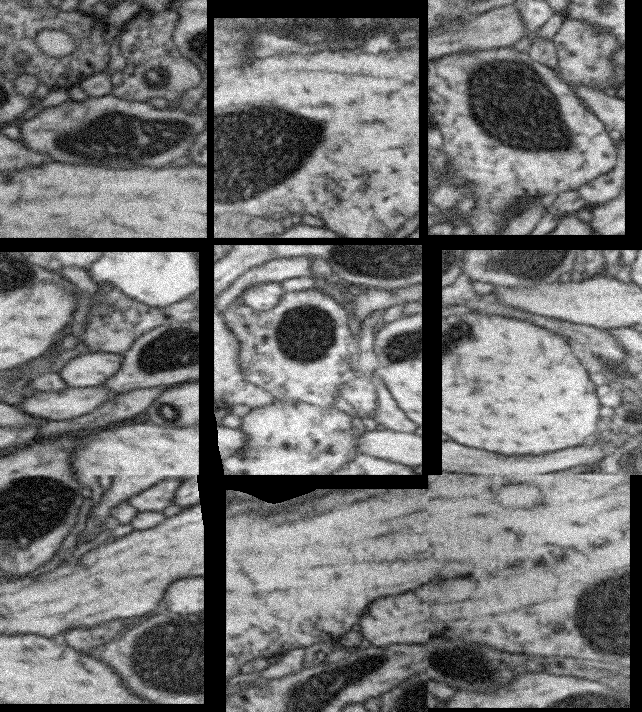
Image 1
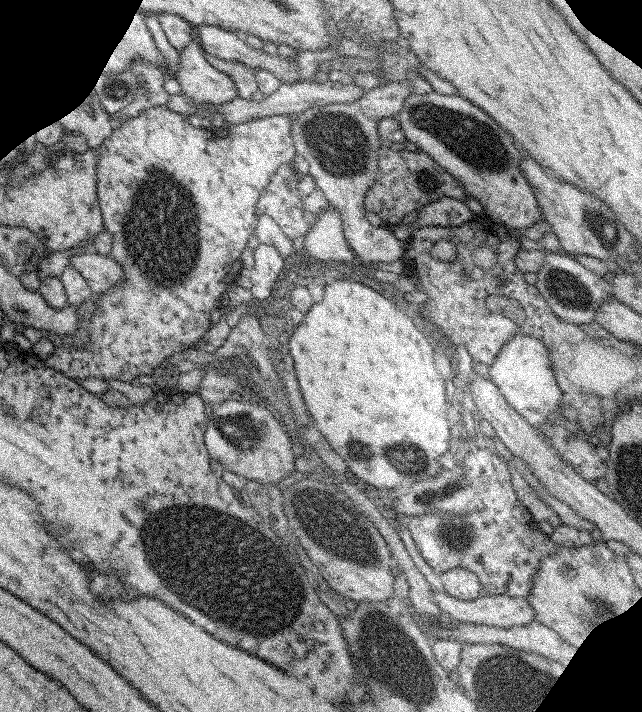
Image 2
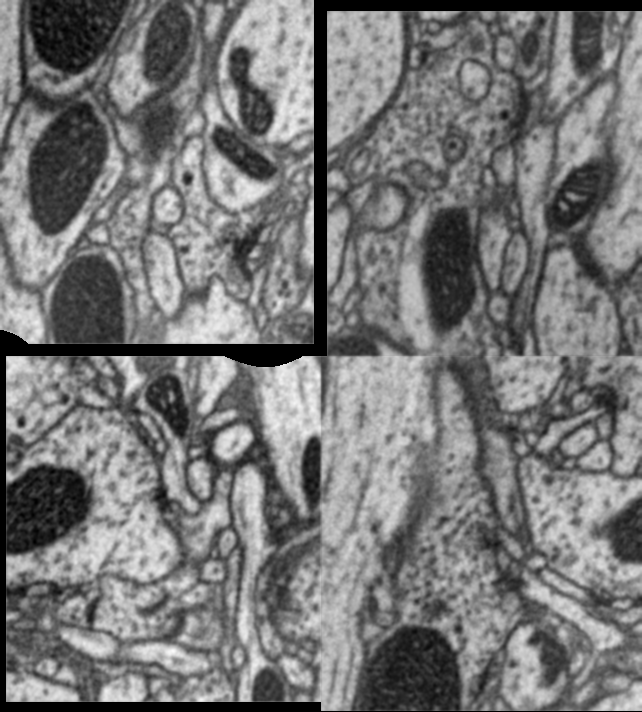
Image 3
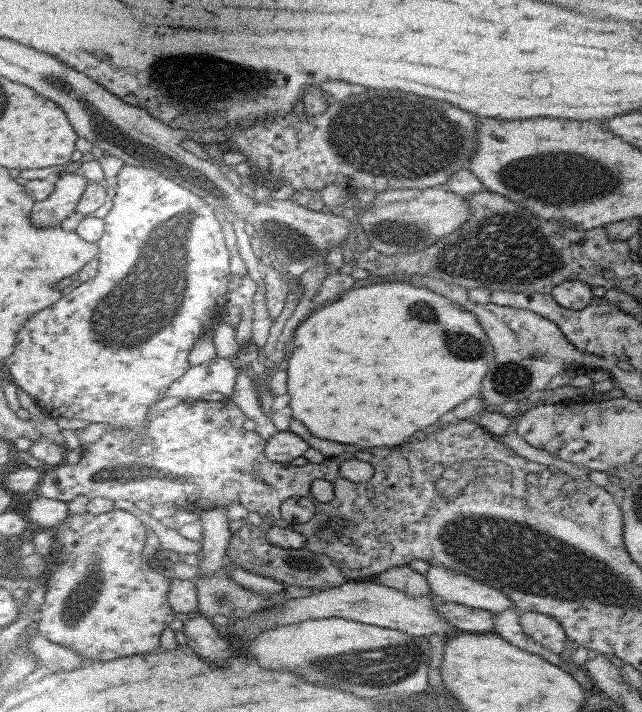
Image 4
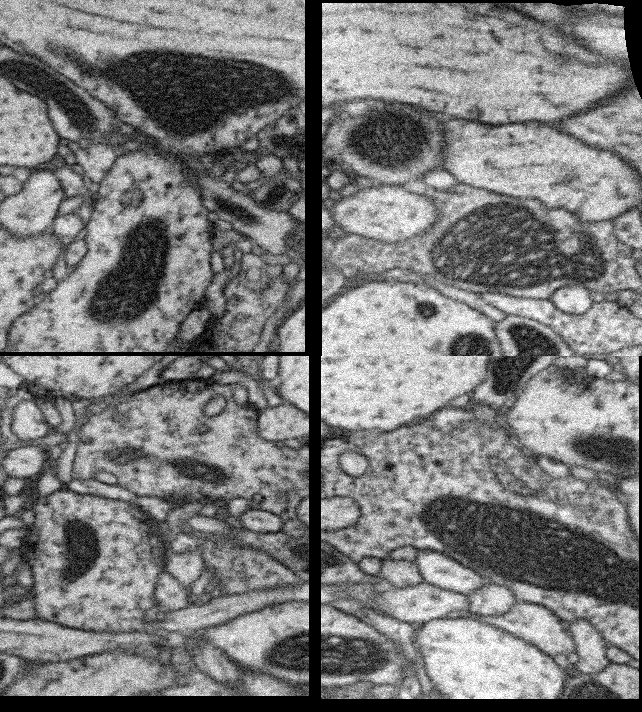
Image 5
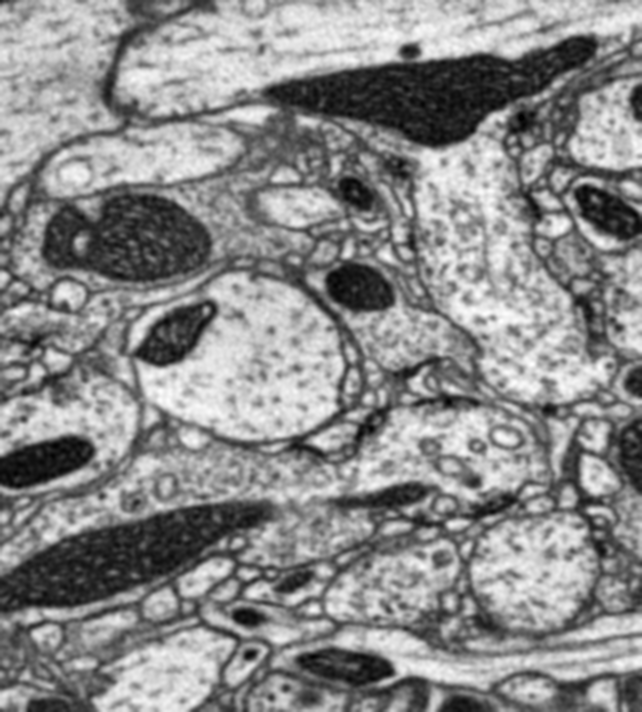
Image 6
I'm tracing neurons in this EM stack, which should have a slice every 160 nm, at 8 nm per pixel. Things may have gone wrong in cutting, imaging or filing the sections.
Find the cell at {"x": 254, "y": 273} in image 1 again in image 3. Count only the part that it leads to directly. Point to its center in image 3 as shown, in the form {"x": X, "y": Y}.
{"x": 166, "y": 287}

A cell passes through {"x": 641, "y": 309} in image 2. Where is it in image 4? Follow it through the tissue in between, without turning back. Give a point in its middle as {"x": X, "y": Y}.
{"x": 469, "y": 620}

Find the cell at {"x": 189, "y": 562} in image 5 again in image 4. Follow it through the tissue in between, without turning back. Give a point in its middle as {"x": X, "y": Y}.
{"x": 216, "y": 523}

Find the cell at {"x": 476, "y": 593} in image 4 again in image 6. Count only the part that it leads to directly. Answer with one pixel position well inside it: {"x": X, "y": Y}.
{"x": 192, "y": 585}

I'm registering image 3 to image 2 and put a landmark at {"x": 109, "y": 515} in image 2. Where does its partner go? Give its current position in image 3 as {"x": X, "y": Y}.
{"x": 408, "y": 584}

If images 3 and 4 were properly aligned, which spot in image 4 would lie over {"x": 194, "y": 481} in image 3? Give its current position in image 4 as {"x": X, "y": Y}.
{"x": 49, "y": 459}

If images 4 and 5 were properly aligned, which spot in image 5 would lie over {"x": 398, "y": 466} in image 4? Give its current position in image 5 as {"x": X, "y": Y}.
{"x": 395, "y": 453}

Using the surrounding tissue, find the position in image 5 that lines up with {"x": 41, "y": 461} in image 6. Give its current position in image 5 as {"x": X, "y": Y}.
{"x": 597, "y": 448}

